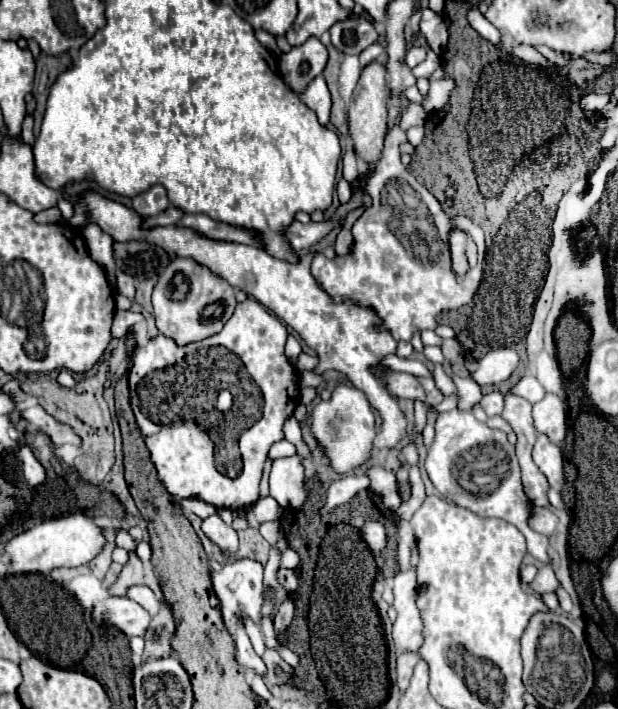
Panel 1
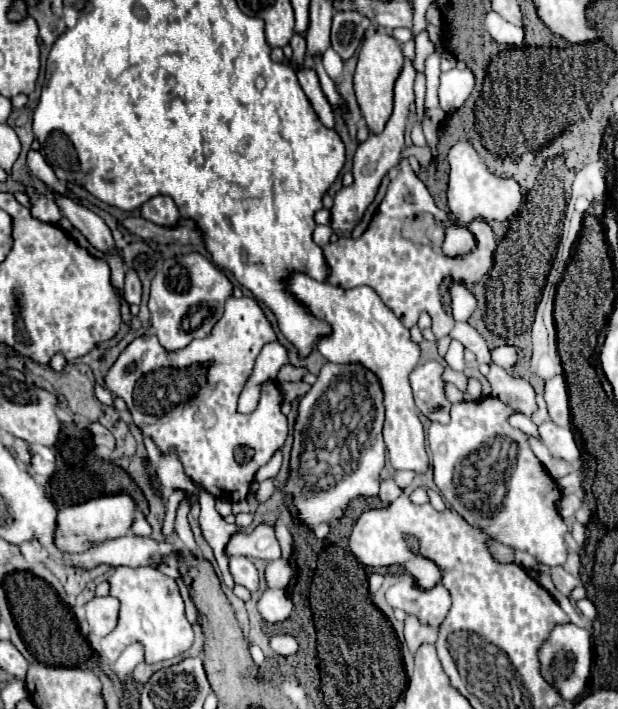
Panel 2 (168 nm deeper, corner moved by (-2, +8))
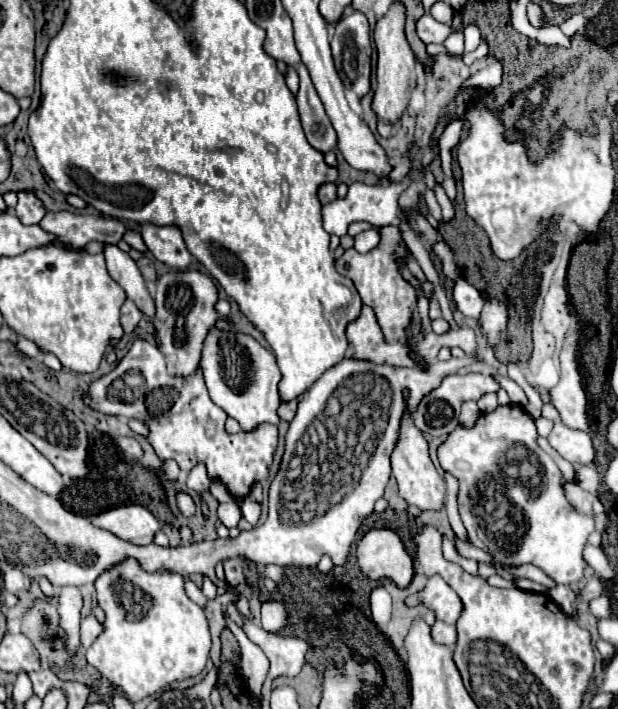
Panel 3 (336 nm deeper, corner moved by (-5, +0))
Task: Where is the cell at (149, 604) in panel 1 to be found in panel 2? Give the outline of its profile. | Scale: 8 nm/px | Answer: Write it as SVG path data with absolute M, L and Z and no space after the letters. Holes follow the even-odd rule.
M116 568L108 582L110 594L120 600L118 626L100 642L102 654L108 660L116 660L122 650L136 640L146 648L146 662L160 662L190 648L194 632L184 616L184 602L174 578L168 578L156 568Z

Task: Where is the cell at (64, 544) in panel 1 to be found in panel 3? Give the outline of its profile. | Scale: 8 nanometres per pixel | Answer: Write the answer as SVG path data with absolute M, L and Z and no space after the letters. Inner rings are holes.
M129 504L119 506L95 516L95 526L103 528L121 540L127 540L137 546L147 546L153 542L155 534L163 528L159 518L155 518L145 506Z

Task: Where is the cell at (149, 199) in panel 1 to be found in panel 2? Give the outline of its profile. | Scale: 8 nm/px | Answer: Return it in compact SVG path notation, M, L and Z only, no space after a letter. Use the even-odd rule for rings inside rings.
M154 196L140 206L140 214L160 226L174 226L180 220L180 212L170 196Z

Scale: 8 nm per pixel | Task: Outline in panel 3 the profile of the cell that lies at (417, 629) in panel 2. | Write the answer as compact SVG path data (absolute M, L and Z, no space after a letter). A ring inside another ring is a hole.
M437 620L431 628L431 634L433 634L435 642L445 644L445 646L455 646L455 640L457 640L455 626L449 626L449 624L443 624L441 620Z

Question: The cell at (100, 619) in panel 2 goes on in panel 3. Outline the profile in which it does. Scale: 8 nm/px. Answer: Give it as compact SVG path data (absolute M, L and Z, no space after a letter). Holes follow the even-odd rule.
M91 614L81 620L81 646L89 648L93 640L103 632L103 624L97 622L97 618Z

